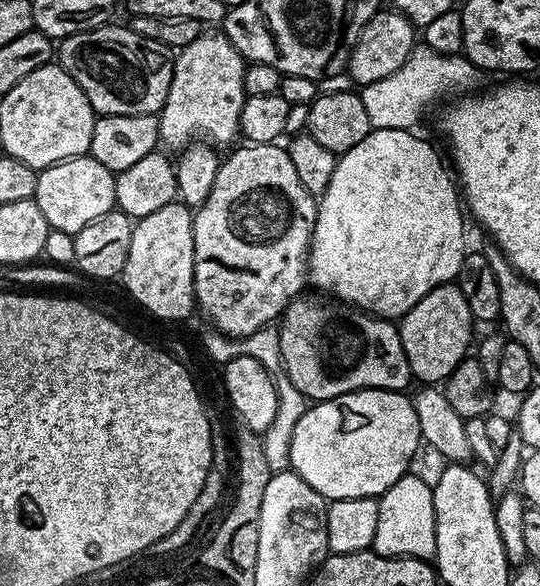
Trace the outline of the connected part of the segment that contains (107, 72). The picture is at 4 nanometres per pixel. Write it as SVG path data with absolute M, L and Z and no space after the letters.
M117 25L100 26L60 39L55 50L56 61L71 76L71 80L83 88L94 115L160 115L171 88L174 51L159 44L159 40L139 36L132 25Z

